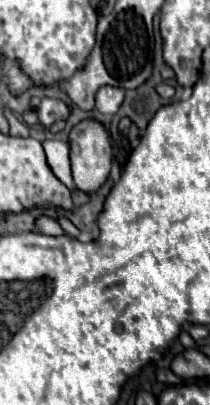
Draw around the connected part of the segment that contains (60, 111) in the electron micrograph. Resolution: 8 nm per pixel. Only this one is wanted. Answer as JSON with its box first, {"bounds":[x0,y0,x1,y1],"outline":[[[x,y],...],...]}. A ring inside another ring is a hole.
{"bounds":[37,98,71,128],"outline":[[[43,98],[41,104],[37,106],[37,114],[39,114],[39,122],[49,128],[53,122],[67,120],[71,114],[71,106],[67,106],[63,100]]]}

